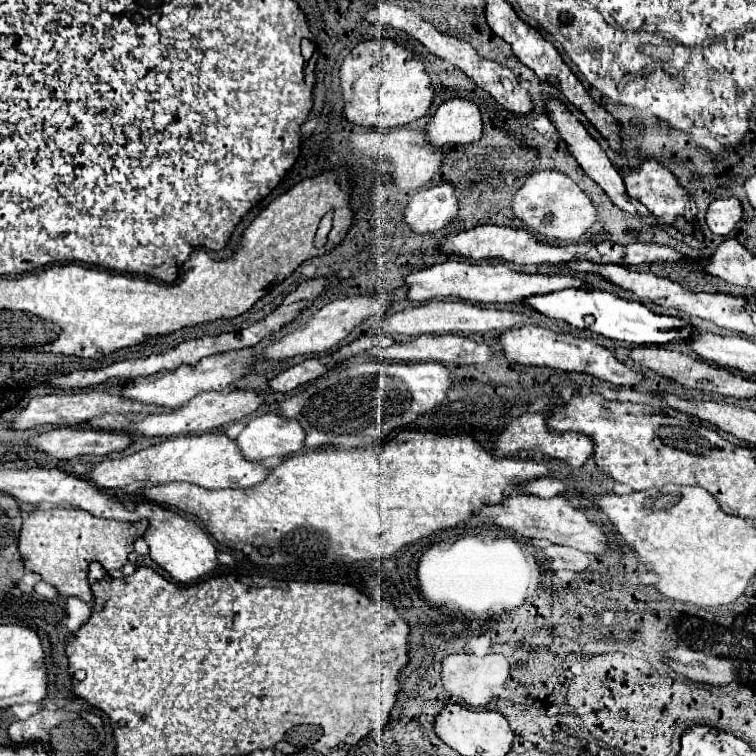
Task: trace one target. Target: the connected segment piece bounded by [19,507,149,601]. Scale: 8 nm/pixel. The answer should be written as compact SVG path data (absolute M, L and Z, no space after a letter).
M53 507L53 509L33 509L23 521L19 535L19 551L25 569L39 573L45 583L53 585L63 597L79 597L81 601L91 601L91 587L87 581L87 567L99 561L105 571L119 571L127 563L125 547L133 547L133 541L141 537L149 522L115 521L97 519L87 511L73 507Z

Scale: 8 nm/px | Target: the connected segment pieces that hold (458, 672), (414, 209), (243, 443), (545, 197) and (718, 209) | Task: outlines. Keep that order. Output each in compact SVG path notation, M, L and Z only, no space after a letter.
M447 655L441 663L443 687L467 707L481 707L493 699L493 687L503 685L509 677L509 661L503 655Z
M447 183L421 189L403 209L403 225L413 233L433 233L457 215L457 199L453 187Z
M267 413L251 419L235 439L241 455L249 461L261 461L267 457L287 457L303 449L305 431L295 419L281 419L275 413Z
M539 171L529 175L525 185L511 197L511 213L537 237L569 243L577 243L577 239L597 221L597 209L591 199L573 179L559 171Z
M735 197L715 199L707 209L707 225L715 235L727 237L743 217L743 205Z

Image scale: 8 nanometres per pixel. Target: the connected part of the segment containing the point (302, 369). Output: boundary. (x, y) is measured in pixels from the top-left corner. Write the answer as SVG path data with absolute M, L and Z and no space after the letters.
M307 359L299 365L293 365L289 367L287 371L279 373L277 377L273 377L269 381L269 391L281 391L281 393L287 393L311 379L317 379L319 375L323 375L331 365L323 365L321 359Z

